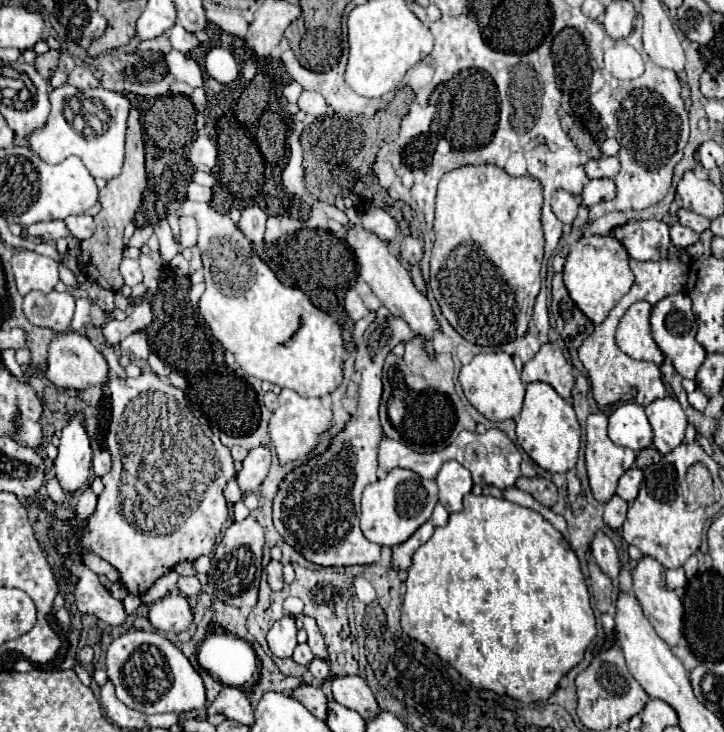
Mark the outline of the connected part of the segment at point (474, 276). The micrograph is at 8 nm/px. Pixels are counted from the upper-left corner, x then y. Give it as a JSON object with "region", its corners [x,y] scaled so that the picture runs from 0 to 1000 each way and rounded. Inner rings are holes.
{"region":[[[680,224],[666,227],[638,227],[610,240],[605,251],[605,268],[602,268],[602,301],[599,301],[599,339],[597,339],[597,355],[594,355],[594,393],[599,399],[599,407],[622,440],[622,445],[649,470],[660,473],[691,473],[710,467],[713,462],[724,459],[729,454],[729,440],[735,434],[735,418],[746,399],[746,363],[749,363],[749,347],[751,347],[751,322],[749,322],[749,306],[746,306],[746,284],[749,284],[749,260],[746,249],[738,243],[707,243],[693,230]],[[693,383],[704,393],[693,393]]]}

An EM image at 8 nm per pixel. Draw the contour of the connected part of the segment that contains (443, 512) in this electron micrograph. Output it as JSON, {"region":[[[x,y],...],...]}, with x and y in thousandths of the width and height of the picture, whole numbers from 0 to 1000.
{"region":[[[602,689],[599,699],[597,699],[597,708],[594,708],[594,713],[597,713],[599,719],[616,719],[616,716],[619,716],[619,708],[622,708],[619,697],[616,697],[610,689]]]}

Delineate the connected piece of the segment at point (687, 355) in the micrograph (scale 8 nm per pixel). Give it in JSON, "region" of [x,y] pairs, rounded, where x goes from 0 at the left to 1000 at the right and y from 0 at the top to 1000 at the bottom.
{"region":[[[939,399],[939,402],[931,402],[931,404],[920,404],[920,410],[912,410],[901,421],[898,445],[901,445],[901,462],[903,462],[903,467],[909,470],[909,475],[914,478],[914,484],[928,492],[934,508],[942,516],[961,519],[961,511],[964,511],[967,500],[975,492],[975,478],[961,467],[964,443],[961,443],[961,434],[959,434],[956,423],[953,423],[953,407],[948,404],[948,399]]]}

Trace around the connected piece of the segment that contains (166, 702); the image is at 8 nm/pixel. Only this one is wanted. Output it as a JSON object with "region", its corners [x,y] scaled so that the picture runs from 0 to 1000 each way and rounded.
{"region":[[[177,861],[149,883],[146,921],[160,940],[160,951],[177,967],[199,975],[262,973],[285,962],[282,932],[260,899],[224,866]]]}

